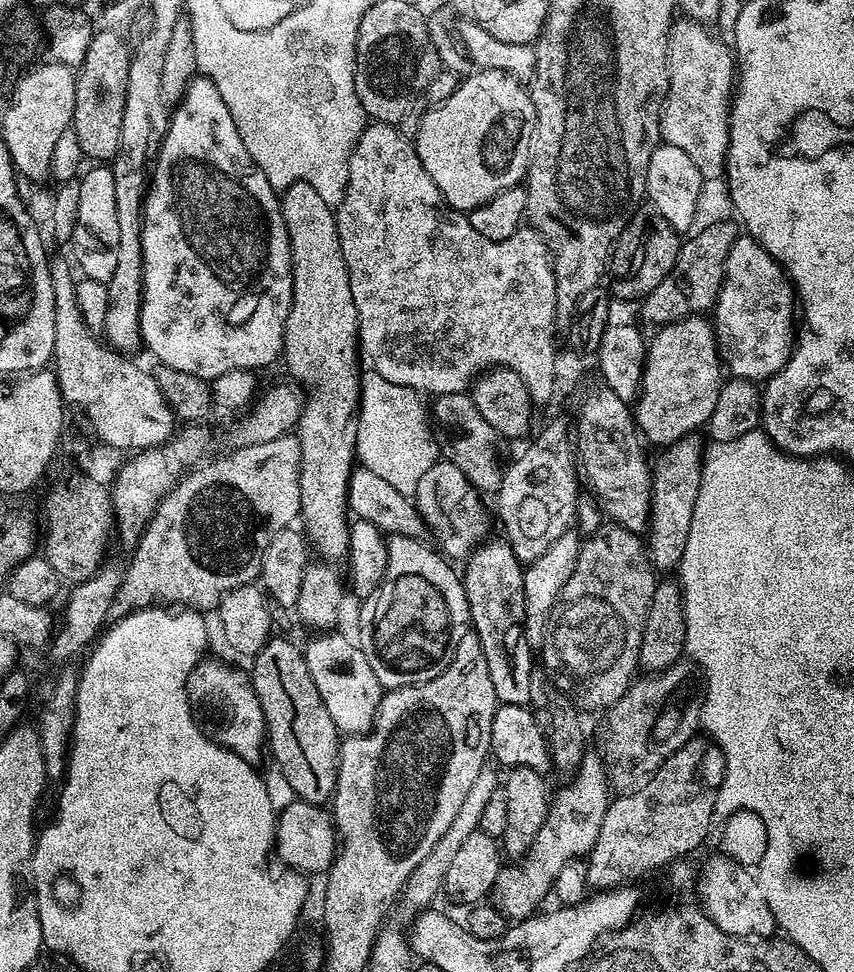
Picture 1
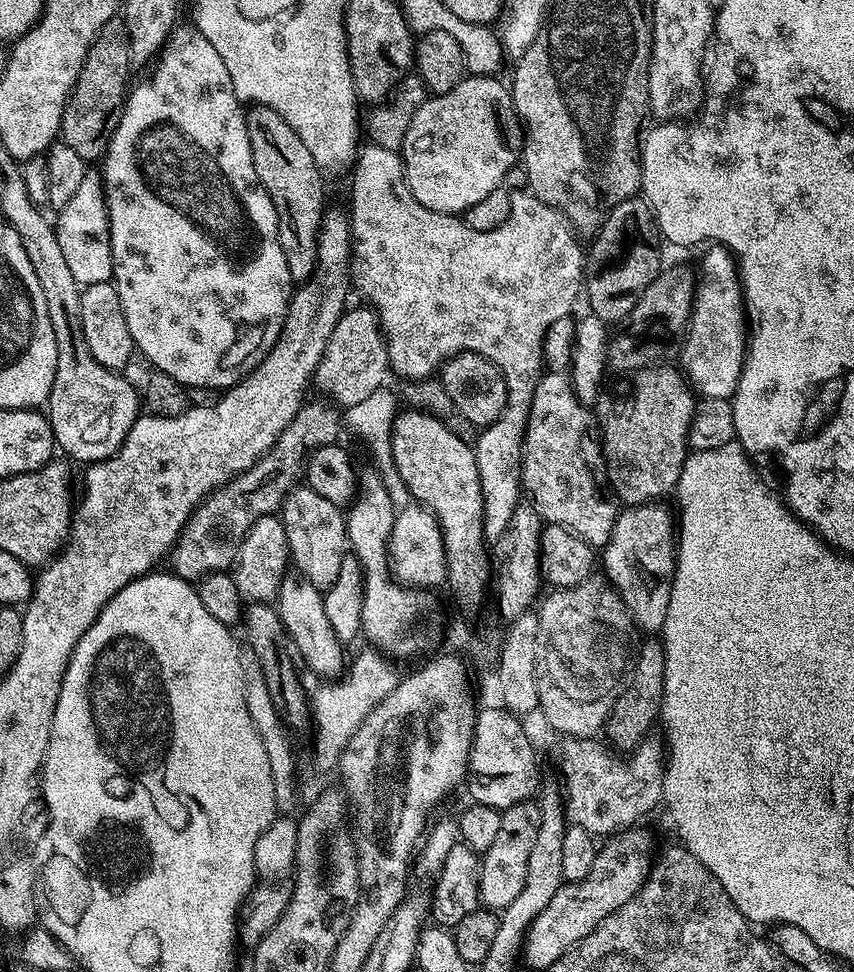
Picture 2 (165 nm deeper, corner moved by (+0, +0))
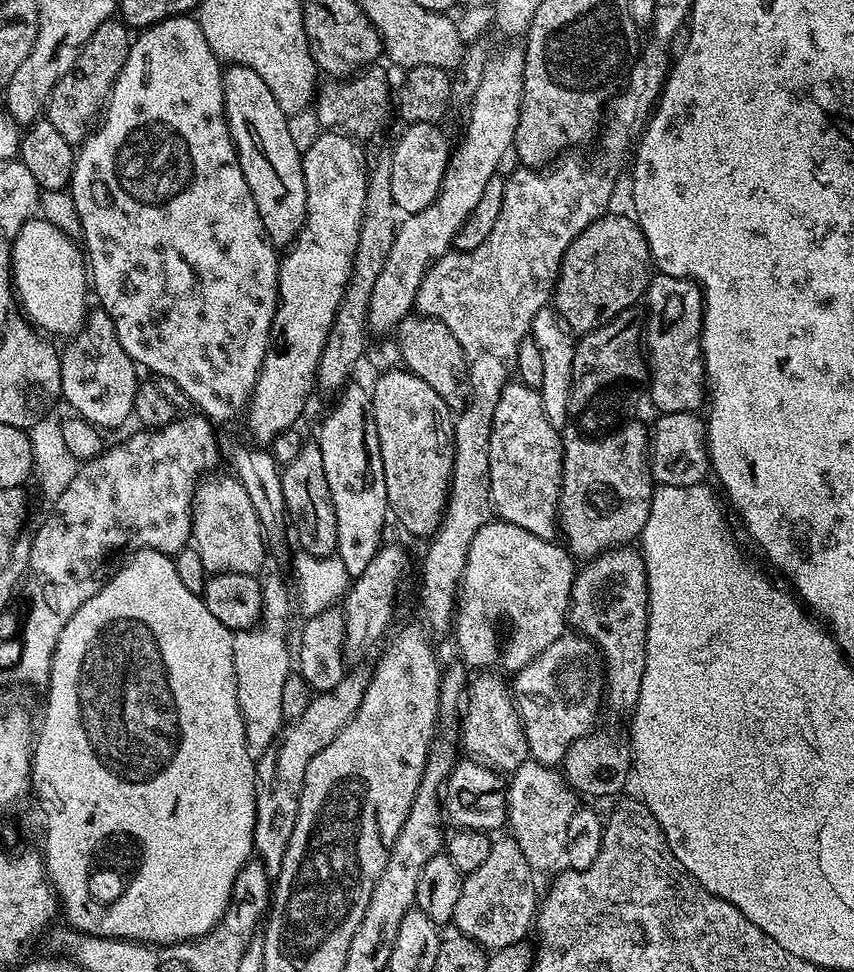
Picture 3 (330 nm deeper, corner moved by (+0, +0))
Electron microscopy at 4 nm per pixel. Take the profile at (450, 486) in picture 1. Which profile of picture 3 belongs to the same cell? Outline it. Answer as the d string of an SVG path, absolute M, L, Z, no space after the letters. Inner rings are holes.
M385 543L370 558L370 566L351 581L342 601L344 609L344 663L348 666L360 666L365 663L364 655L375 640L383 641L386 636L384 627L392 620L392 611L396 608L396 595L404 584L404 575L408 572L408 556L396 544Z

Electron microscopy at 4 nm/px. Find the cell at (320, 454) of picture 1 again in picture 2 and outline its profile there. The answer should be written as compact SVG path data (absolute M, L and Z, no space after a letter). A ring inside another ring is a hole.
M258 104L247 109L246 119L254 170L262 186L270 194L270 202L274 202L274 210L278 214L278 238L282 242L282 254L286 254L286 266L290 266L293 281L303 282L307 280L316 265L316 239L326 211L324 180L320 177L323 176L322 170L314 162L310 150L306 150L306 142L302 142L302 138L298 138L295 130L274 110Z

